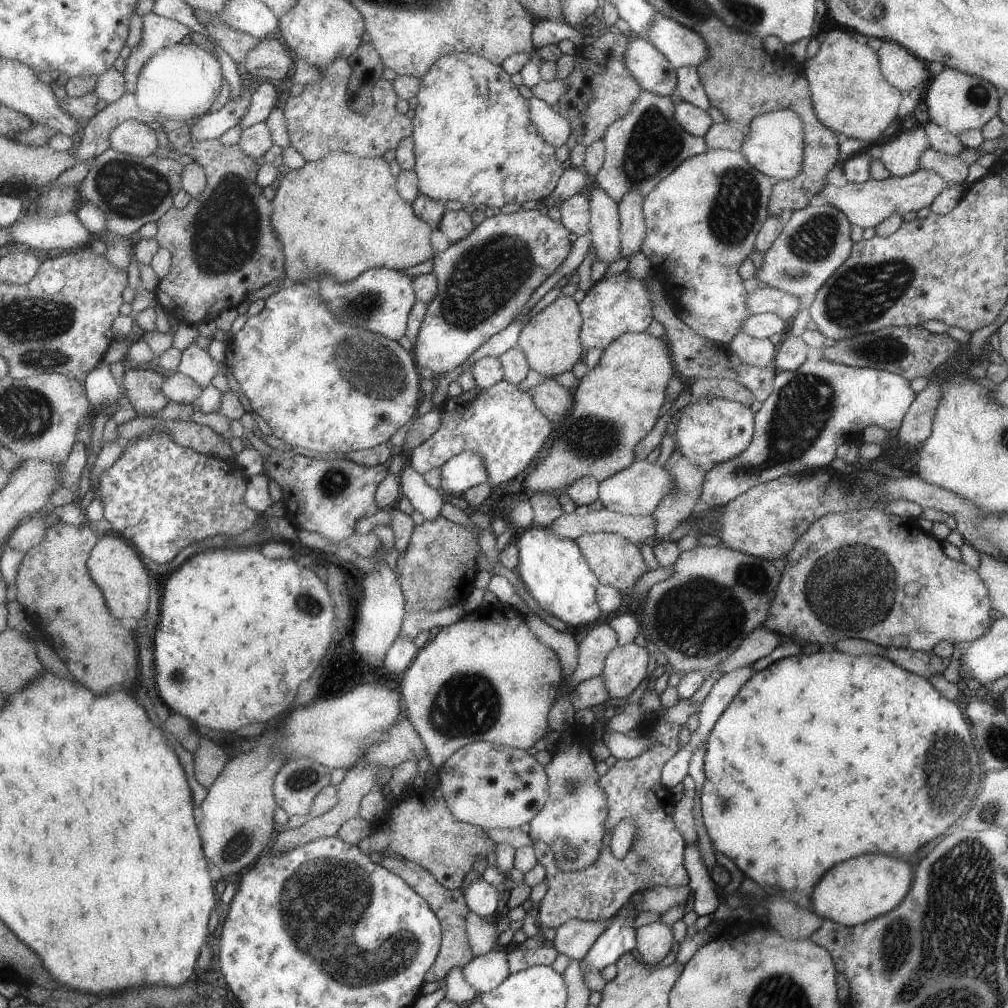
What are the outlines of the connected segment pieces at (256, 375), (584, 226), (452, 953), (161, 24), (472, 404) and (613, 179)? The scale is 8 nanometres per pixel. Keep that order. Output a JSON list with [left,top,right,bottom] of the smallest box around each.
[[225,283,425,454],[556,193,590,236],[381,855,475,982],[124,10,192,93],[411,380,553,486],[592,89,709,204]]

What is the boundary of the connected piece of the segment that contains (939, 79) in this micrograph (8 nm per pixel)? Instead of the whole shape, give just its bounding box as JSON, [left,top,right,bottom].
[923,68,999,136]

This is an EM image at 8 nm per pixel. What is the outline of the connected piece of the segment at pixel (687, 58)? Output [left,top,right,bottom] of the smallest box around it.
[645,16,708,70]

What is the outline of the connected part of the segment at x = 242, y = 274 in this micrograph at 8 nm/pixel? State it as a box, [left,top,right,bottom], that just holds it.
[155,120,286,326]

